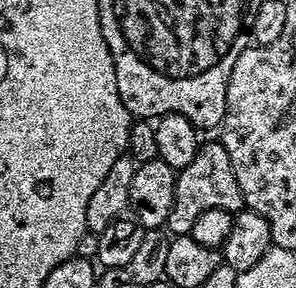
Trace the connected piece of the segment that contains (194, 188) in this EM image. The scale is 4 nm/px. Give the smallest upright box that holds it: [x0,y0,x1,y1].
[166,140,245,236]

